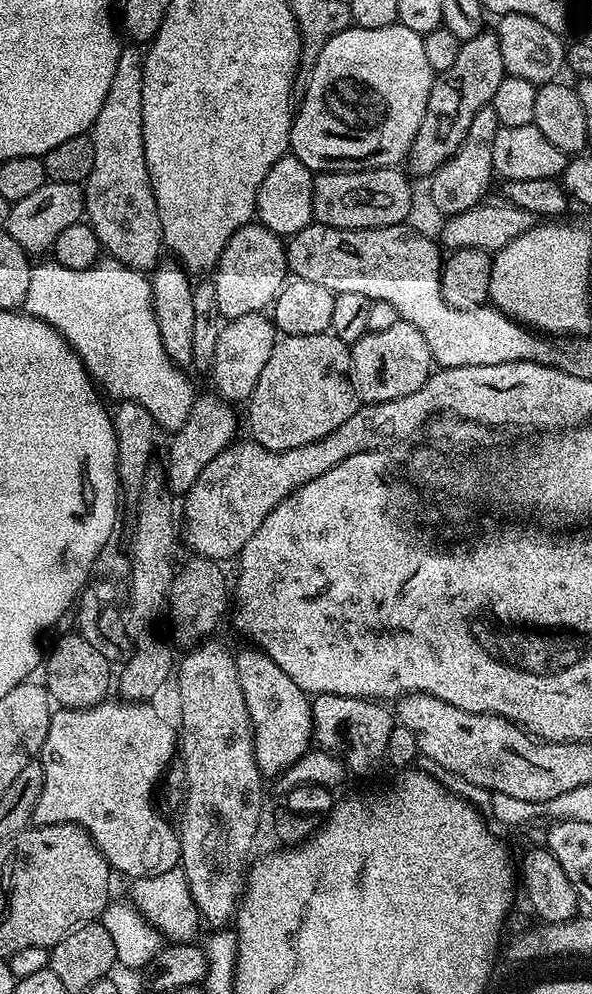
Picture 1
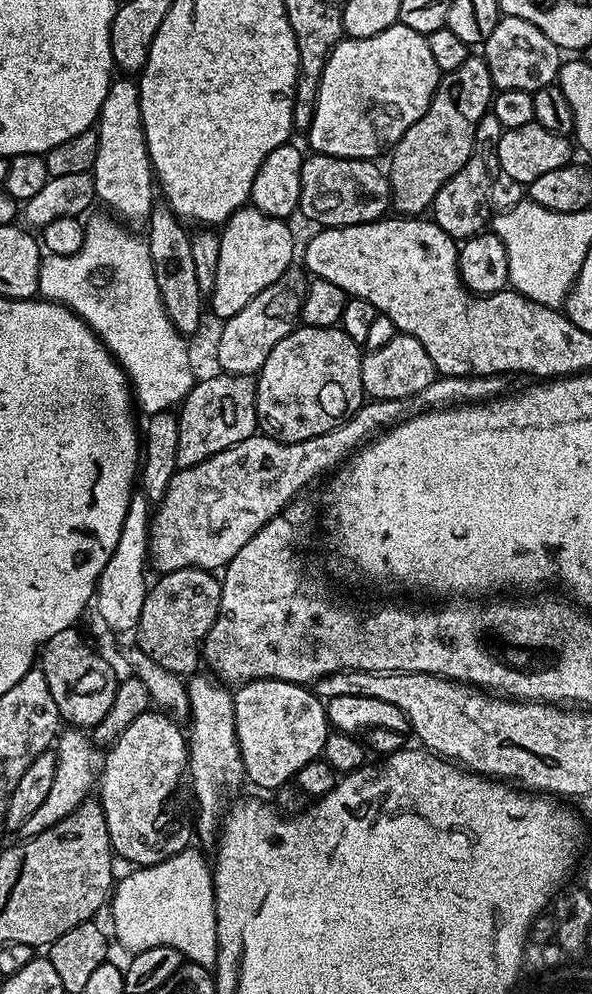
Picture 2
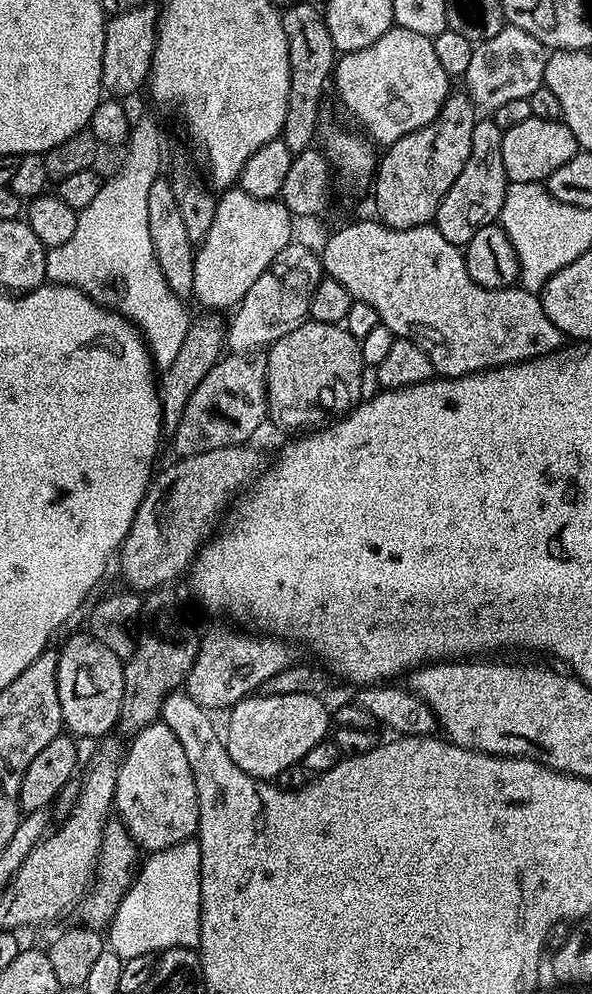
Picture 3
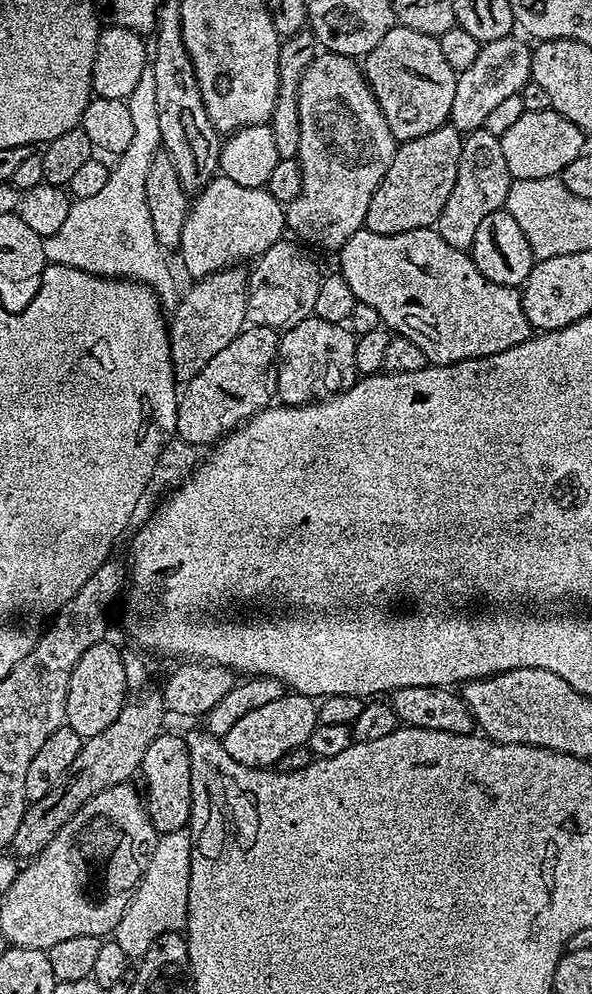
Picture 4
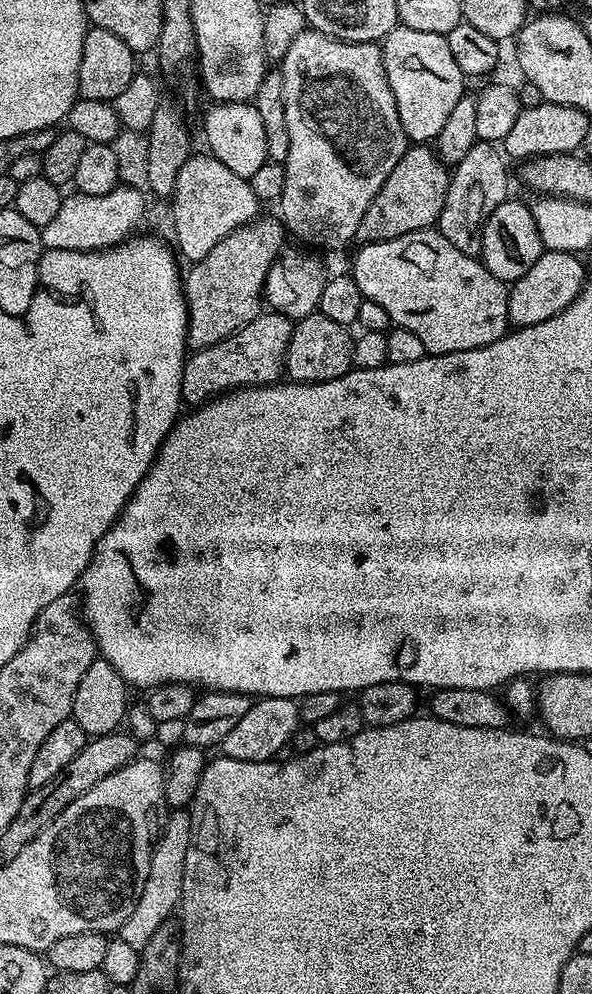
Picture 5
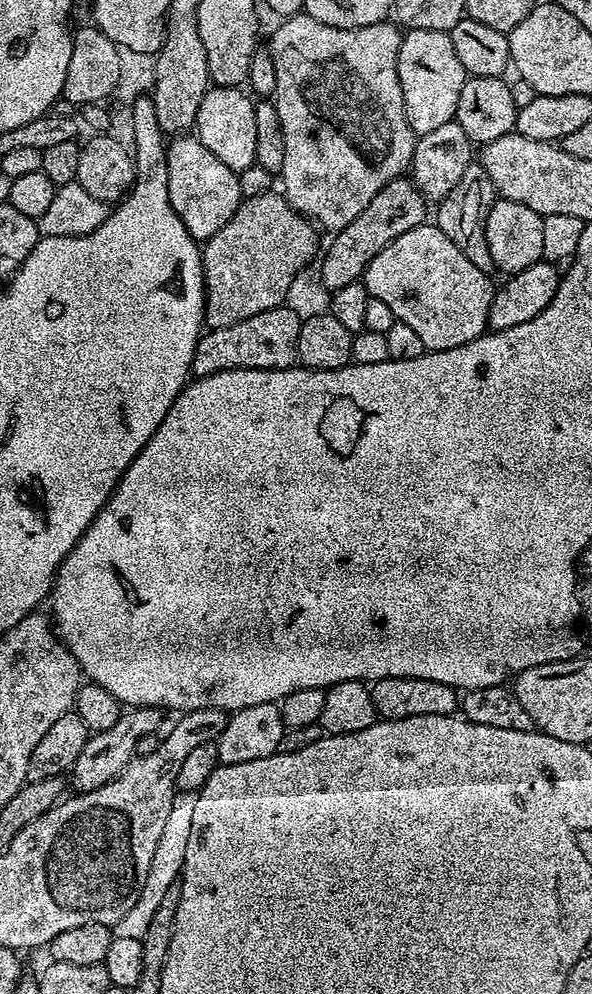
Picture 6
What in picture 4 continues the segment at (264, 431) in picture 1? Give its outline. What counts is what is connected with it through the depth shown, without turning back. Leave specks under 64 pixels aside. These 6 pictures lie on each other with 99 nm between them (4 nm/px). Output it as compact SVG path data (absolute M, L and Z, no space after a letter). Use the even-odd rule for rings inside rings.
M316 315L305 318L292 328L283 329L280 354L276 358L275 395L282 404L310 404L344 392L358 379L354 362L356 336L343 324L326 322Z

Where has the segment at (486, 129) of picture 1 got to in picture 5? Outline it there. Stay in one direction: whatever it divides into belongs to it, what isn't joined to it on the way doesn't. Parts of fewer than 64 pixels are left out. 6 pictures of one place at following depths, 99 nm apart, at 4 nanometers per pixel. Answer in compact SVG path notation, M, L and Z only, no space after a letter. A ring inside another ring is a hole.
M477 142L466 150L466 158L462 158L451 169L448 181L446 202L442 206L442 214L438 221L438 231L444 235L462 254L480 256L482 246L482 230L486 218L494 214L494 210L503 200L509 199L508 168L501 149L492 142Z

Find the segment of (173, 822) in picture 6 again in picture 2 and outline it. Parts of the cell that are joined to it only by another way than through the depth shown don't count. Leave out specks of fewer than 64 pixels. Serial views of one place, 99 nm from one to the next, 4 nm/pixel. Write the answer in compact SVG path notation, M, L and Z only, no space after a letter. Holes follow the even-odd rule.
M189 846L183 848L178 854L174 854L170 858L166 858L157 864L151 864L145 868L137 867L132 870L129 876L124 876L115 881L114 887L110 893L110 909L112 908L112 928L116 931L116 940L124 948L129 948L129 953L135 954L138 952L146 951L150 947L173 947L174 950L180 952L182 957L187 958L193 964L200 964L203 968L209 970L215 969L216 959L218 958L218 932L216 925L218 917L216 915L216 905L218 901L214 898L214 890L212 889L212 870L208 861L204 858L203 854L199 852L201 849L196 846Z

